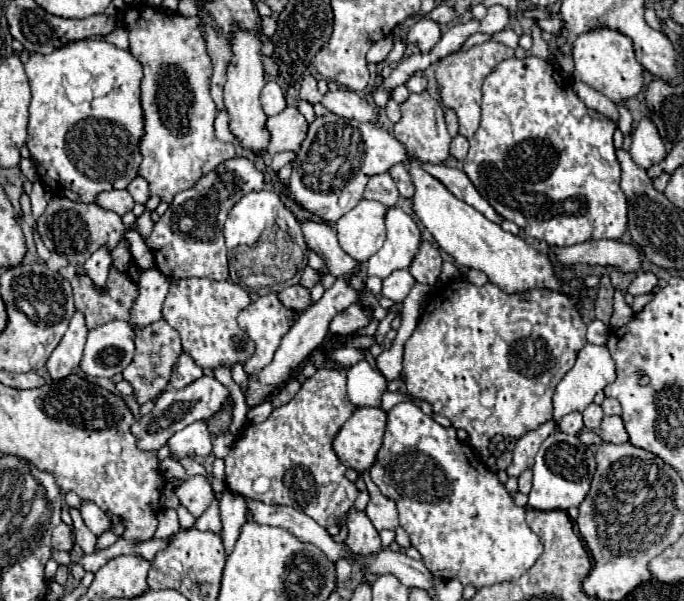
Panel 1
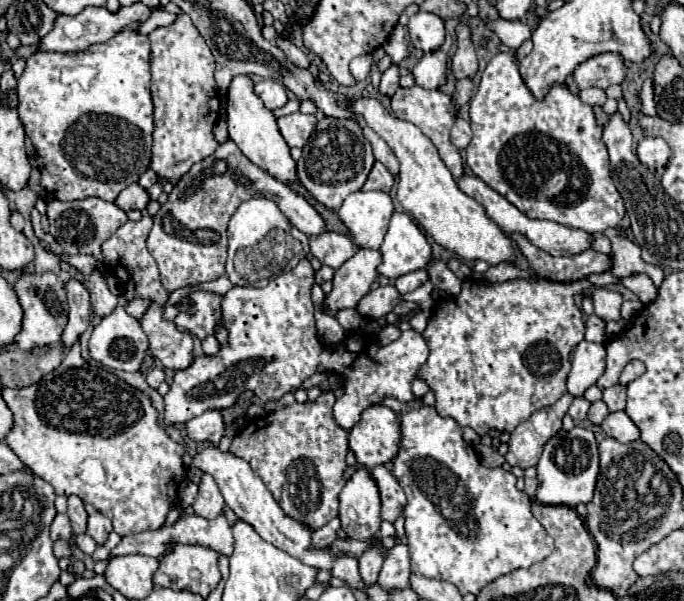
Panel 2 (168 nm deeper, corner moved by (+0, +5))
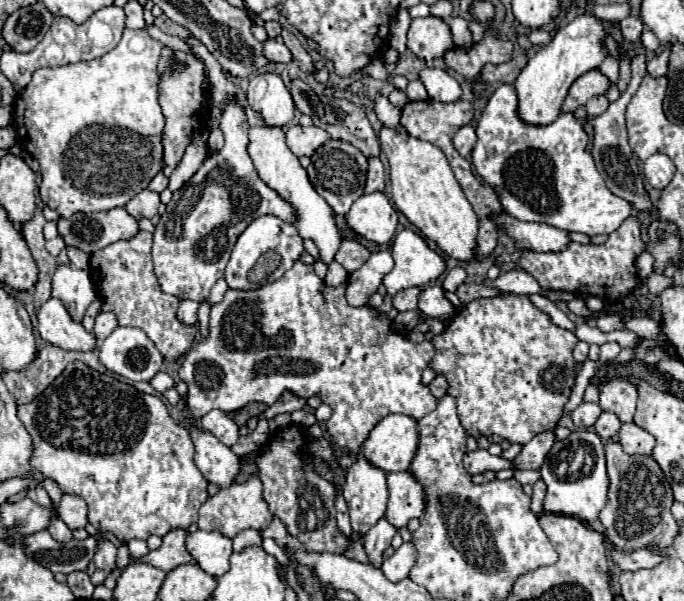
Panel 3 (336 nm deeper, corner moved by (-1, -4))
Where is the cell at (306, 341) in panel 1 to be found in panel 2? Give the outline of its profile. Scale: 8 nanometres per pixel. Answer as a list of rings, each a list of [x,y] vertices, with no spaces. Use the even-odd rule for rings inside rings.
[[[359,249],[347,259],[333,277],[333,291],[325,299],[325,307],[331,311],[357,307],[357,303],[369,293],[371,283],[377,279],[377,267],[381,253],[373,249]]]

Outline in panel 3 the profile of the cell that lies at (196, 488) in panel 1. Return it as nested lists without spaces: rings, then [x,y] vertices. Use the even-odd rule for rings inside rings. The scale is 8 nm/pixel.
[[[250,476],[244,484],[236,484],[228,490],[218,490],[214,496],[210,496],[202,506],[200,506],[200,518],[198,518],[198,528],[200,530],[218,530],[222,534],[228,534],[234,538],[238,532],[246,528],[260,530],[264,522],[272,518],[272,512],[268,510],[268,504],[262,498],[262,486],[256,476]]]

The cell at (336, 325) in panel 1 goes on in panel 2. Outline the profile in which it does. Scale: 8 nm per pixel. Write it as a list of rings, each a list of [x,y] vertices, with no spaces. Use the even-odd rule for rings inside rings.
[[[387,285],[387,287],[379,287],[379,289],[367,293],[361,299],[361,303],[357,305],[357,311],[361,315],[379,319],[379,317],[385,317],[387,313],[391,313],[397,303],[401,303],[401,293],[395,289],[395,285]]]

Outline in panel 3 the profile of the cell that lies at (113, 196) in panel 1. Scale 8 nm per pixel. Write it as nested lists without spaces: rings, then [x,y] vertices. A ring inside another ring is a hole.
[[[142,190],[126,204],[126,210],[132,218],[140,220],[140,218],[152,218],[158,212],[158,206],[160,206],[160,196],[156,192]]]

